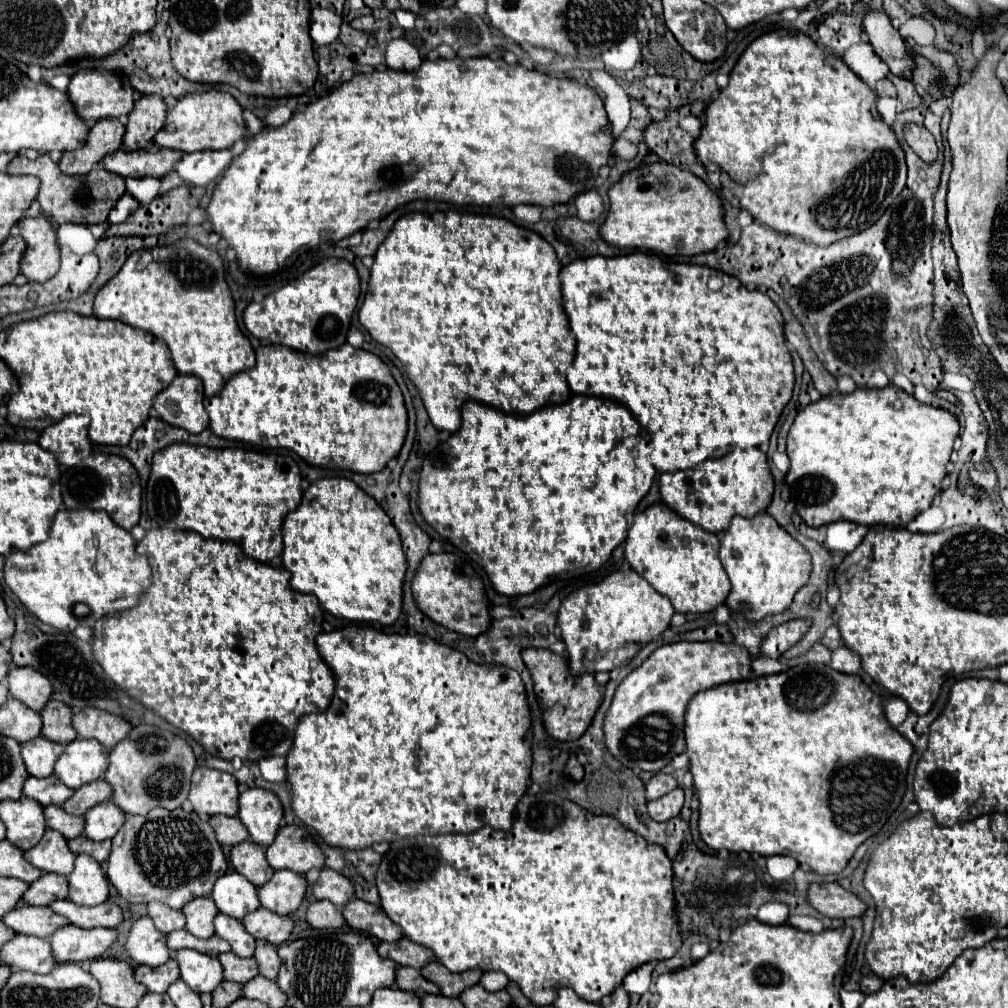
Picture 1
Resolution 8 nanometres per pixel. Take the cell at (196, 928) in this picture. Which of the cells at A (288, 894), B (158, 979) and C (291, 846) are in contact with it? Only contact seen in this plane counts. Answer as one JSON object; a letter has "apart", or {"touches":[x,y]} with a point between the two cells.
{"A":"apart","B":"apart","C":"apart"}

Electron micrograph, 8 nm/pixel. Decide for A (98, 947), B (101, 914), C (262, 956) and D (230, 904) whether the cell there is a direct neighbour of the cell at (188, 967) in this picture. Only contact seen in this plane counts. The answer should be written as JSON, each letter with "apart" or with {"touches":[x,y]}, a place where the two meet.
{"A":"apart","B":"apart","C":"apart","D":"apart"}

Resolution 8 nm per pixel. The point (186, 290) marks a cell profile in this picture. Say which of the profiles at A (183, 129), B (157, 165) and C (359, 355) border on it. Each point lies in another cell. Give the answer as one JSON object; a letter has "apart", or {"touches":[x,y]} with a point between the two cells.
{"A":"apart","B":"apart","C":{"touches":[232,376]}}

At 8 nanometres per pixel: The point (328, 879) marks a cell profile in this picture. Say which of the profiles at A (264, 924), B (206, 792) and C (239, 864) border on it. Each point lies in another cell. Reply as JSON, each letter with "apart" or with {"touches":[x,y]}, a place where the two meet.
{"A":"apart","B":"apart","C":"apart"}

